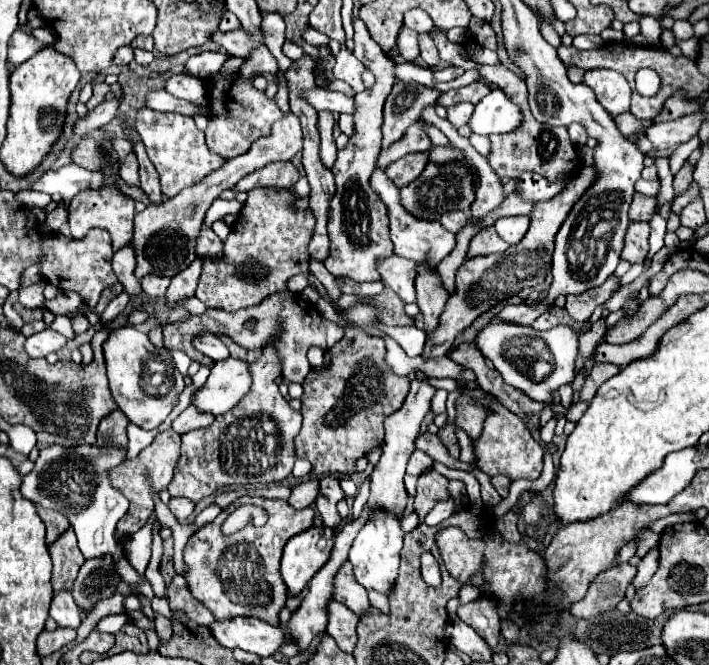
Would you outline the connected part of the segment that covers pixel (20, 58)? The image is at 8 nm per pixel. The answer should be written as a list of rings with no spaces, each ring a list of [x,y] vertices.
[[[16,29],[8,43],[8,61],[12,65],[20,65],[20,63],[28,61],[30,57],[34,57],[42,47],[46,47],[46,43],[38,41],[34,35],[28,35],[28,33]]]

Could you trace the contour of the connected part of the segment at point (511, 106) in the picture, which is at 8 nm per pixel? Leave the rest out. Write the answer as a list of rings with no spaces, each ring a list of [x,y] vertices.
[[[490,91],[474,109],[468,127],[478,135],[492,133],[510,133],[520,125],[520,109],[518,105],[504,95],[504,91]]]

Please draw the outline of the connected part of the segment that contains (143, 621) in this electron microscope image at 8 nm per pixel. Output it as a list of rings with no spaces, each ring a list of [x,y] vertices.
[[[134,611],[134,613],[128,613],[128,621],[130,623],[134,623],[136,627],[140,627],[140,629],[154,629],[154,621],[152,619],[148,619],[142,611]]]

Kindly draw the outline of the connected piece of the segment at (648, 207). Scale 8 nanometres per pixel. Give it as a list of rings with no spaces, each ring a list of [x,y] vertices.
[[[634,193],[632,205],[630,205],[630,221],[644,222],[650,221],[650,217],[656,211],[656,195],[654,197],[646,197],[642,193]]]

